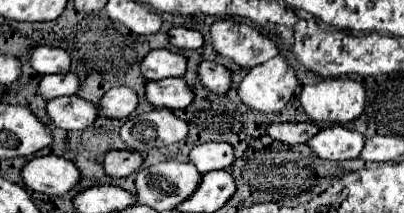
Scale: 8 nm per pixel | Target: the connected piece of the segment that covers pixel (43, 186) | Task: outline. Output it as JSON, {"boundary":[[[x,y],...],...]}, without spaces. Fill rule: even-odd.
{"boundary":[[[47,155],[47,157],[31,159],[21,169],[21,177],[25,185],[33,191],[47,193],[47,195],[63,195],[73,185],[77,185],[79,171],[71,161],[63,157]]]}

